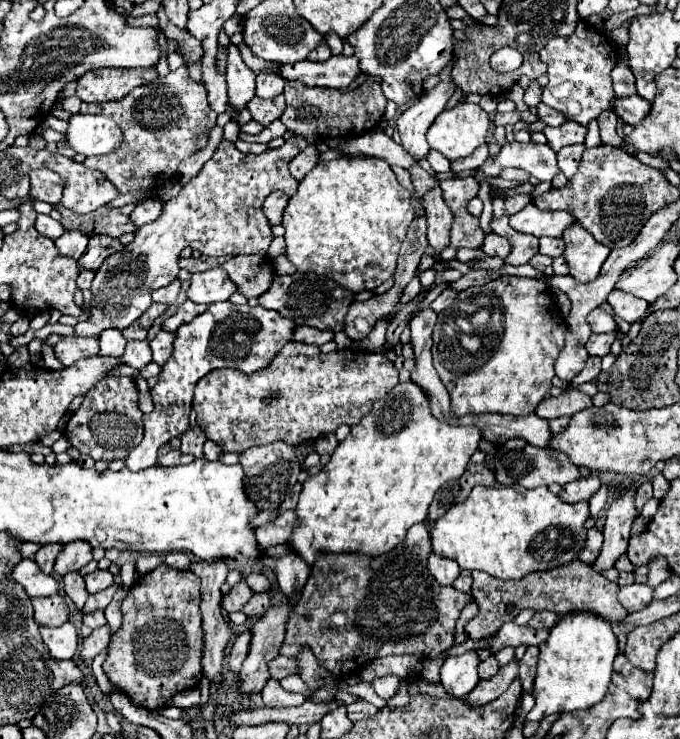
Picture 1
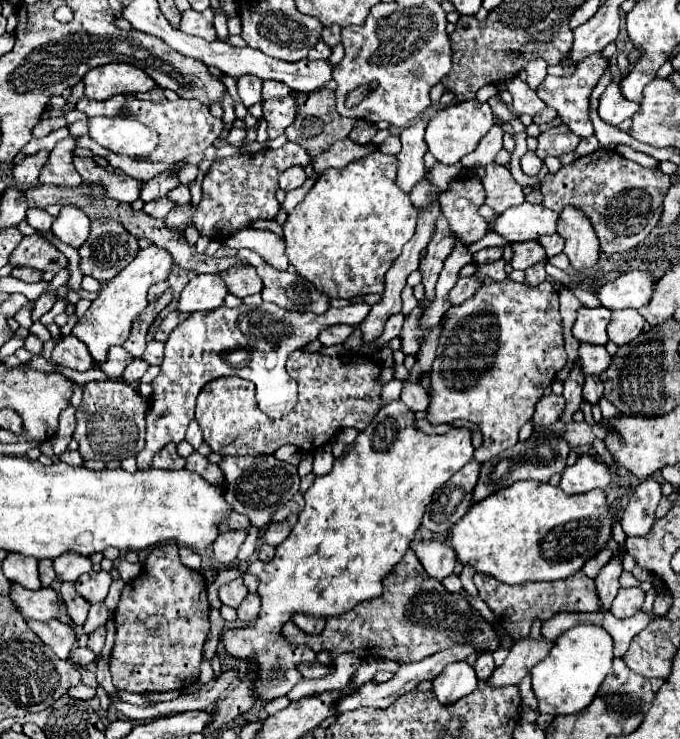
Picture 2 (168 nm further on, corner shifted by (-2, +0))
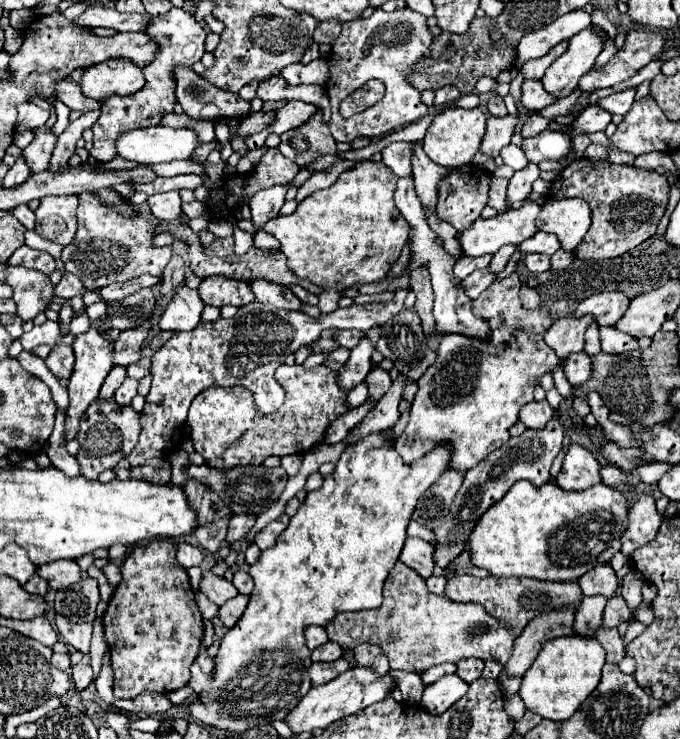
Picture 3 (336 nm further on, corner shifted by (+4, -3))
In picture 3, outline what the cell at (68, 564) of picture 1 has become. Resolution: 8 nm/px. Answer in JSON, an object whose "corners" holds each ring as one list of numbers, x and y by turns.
{"corners":[[57,560,53,564,45,564,37,568,39,576,49,582,49,588,53,590,63,590,77,580,81,580,81,570,75,560]]}

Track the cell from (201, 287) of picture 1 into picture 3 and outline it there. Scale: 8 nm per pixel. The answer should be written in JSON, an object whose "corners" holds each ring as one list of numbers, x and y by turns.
{"corners":[[187,286,179,288,173,300,169,302,167,310,163,312,159,320,161,330,191,330,201,322,201,312,205,304,201,304,201,296,197,290,191,290]]}

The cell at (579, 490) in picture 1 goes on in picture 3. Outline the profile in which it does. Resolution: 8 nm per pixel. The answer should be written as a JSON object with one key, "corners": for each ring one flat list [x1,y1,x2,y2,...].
{"corners":[[571,444,555,484,563,490,587,490,601,482,601,464,591,450]]}

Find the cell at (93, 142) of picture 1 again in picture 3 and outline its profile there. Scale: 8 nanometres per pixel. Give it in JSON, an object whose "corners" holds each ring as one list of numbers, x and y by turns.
{"corners":[[149,126,123,132,117,138,117,156,135,160,143,166,171,160,185,160,199,146,197,134,189,128]]}

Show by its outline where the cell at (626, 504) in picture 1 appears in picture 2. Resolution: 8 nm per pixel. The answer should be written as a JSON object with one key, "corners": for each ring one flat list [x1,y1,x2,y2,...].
{"corners":[[621,553,613,557,613,561,609,561,607,567,603,567,603,571,599,573,599,577,595,579,595,587,597,587,597,595,599,595,599,609,601,611,609,611,611,601,615,599,617,591,619,591,619,575,621,575,623,567,621,567]]}

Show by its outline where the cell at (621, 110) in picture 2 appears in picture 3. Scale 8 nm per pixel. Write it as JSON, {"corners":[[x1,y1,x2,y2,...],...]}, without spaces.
{"corners":[[589,104,573,122,573,132,571,136,577,134,591,134,591,132,601,132,607,128,611,122,611,112,605,112,599,104]]}

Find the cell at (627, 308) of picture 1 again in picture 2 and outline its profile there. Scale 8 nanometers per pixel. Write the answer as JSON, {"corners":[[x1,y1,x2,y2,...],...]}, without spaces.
{"corners":[[635,309,613,311,613,317,609,323,611,325,607,325,607,335,617,345,627,345,629,341,633,341,643,331,643,325,645,325,643,317,639,317]]}

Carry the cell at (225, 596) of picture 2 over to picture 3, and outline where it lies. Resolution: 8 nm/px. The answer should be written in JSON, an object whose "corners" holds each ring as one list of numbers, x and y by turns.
{"corners":[[203,572,203,580,201,580,201,592,217,606,223,606,227,600,231,600,233,596,237,596,237,588,221,578,221,576,215,576,213,572]]}

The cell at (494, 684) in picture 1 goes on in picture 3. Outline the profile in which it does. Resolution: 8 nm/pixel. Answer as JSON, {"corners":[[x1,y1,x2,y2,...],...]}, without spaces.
{"corners":[[561,608,555,612,541,614,533,618,521,636,513,644,511,658,503,666,503,672,507,676,523,676,525,670,533,664,537,658,543,642,559,638,559,636,573,636,573,616,575,610,571,608]]}

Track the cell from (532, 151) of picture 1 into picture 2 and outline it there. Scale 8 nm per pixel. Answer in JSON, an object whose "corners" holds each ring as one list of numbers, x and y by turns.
{"corners":[[527,151,527,153,521,157,521,169,523,169,525,175,537,175,537,173,541,171,541,167,543,167,543,161,541,161,535,153]]}

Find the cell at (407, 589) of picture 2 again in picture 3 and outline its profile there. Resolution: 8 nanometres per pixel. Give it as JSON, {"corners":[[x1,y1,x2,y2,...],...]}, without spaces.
{"corners":[[403,562,389,572,383,588,383,604,375,610,341,612,327,624,329,640,341,648,353,650,357,644,377,644,389,658,391,668,425,672,441,662,459,662,463,658,497,660,505,664,511,656,513,634,497,618,489,616,479,604,461,604,435,596,427,590,425,580]]}

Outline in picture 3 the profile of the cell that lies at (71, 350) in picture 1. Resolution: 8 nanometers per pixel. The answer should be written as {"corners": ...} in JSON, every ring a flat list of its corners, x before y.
{"corners":[[59,344,55,346,47,360,45,360,47,368,57,376,57,378,69,378,73,372,73,364,75,364,75,356,73,356,73,348,67,344]]}

